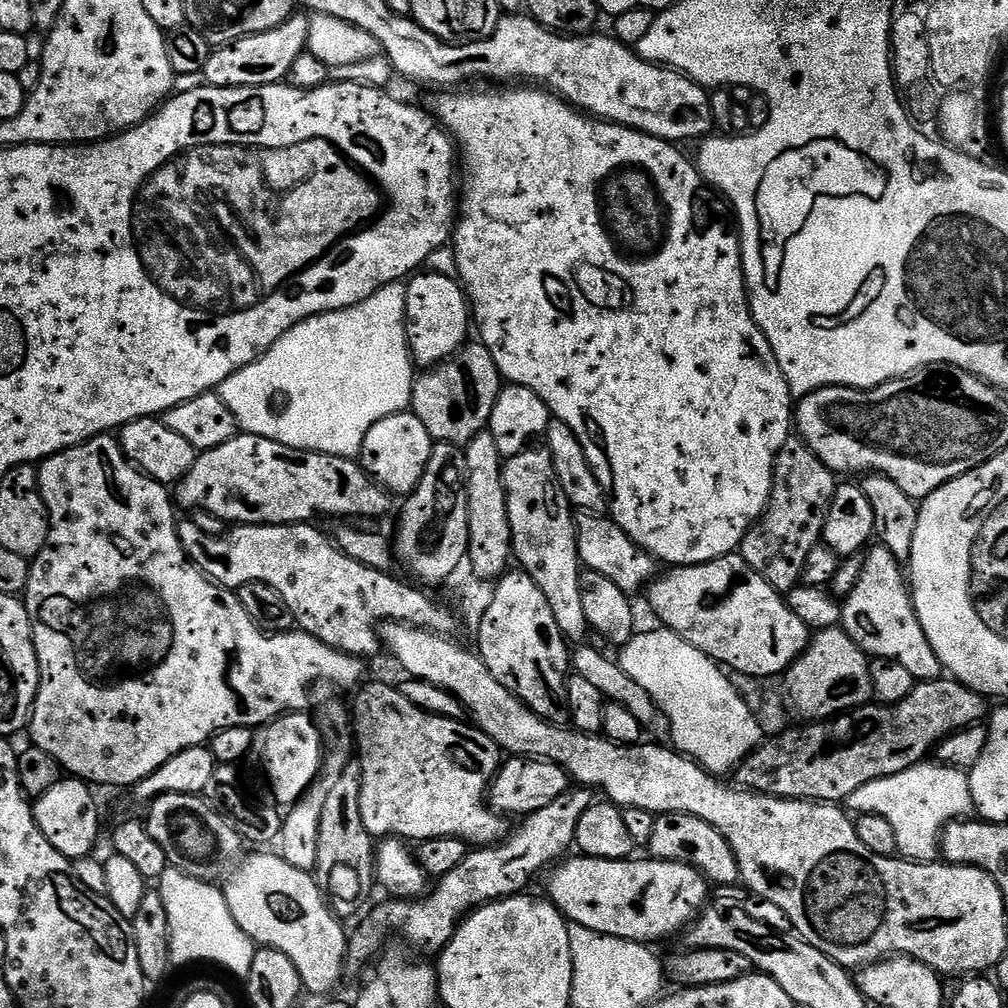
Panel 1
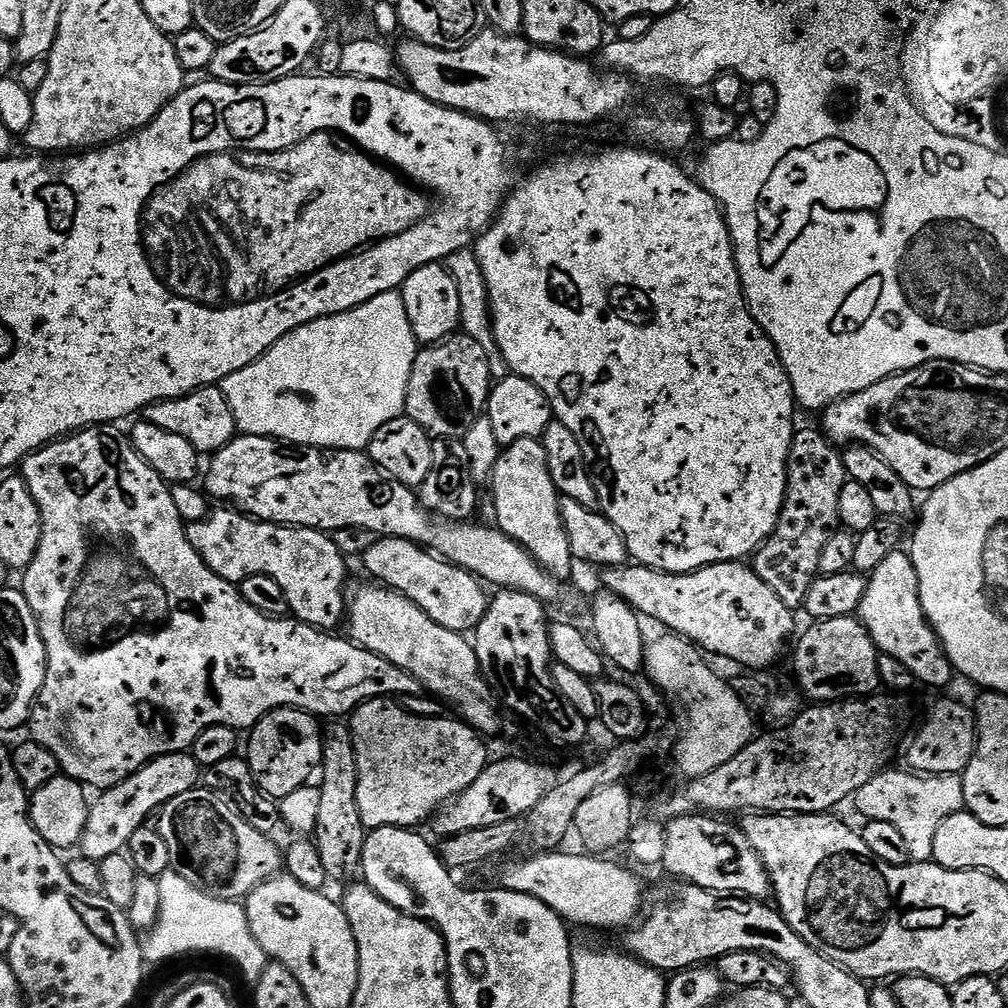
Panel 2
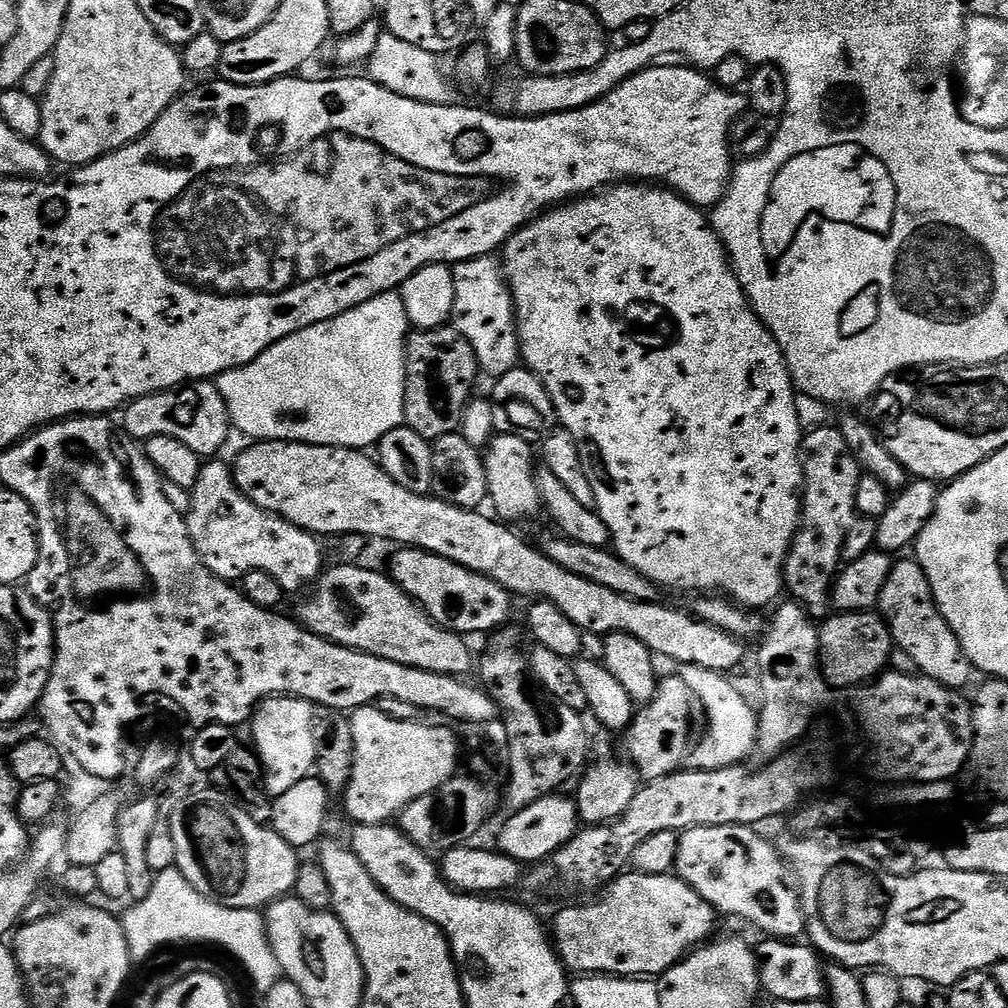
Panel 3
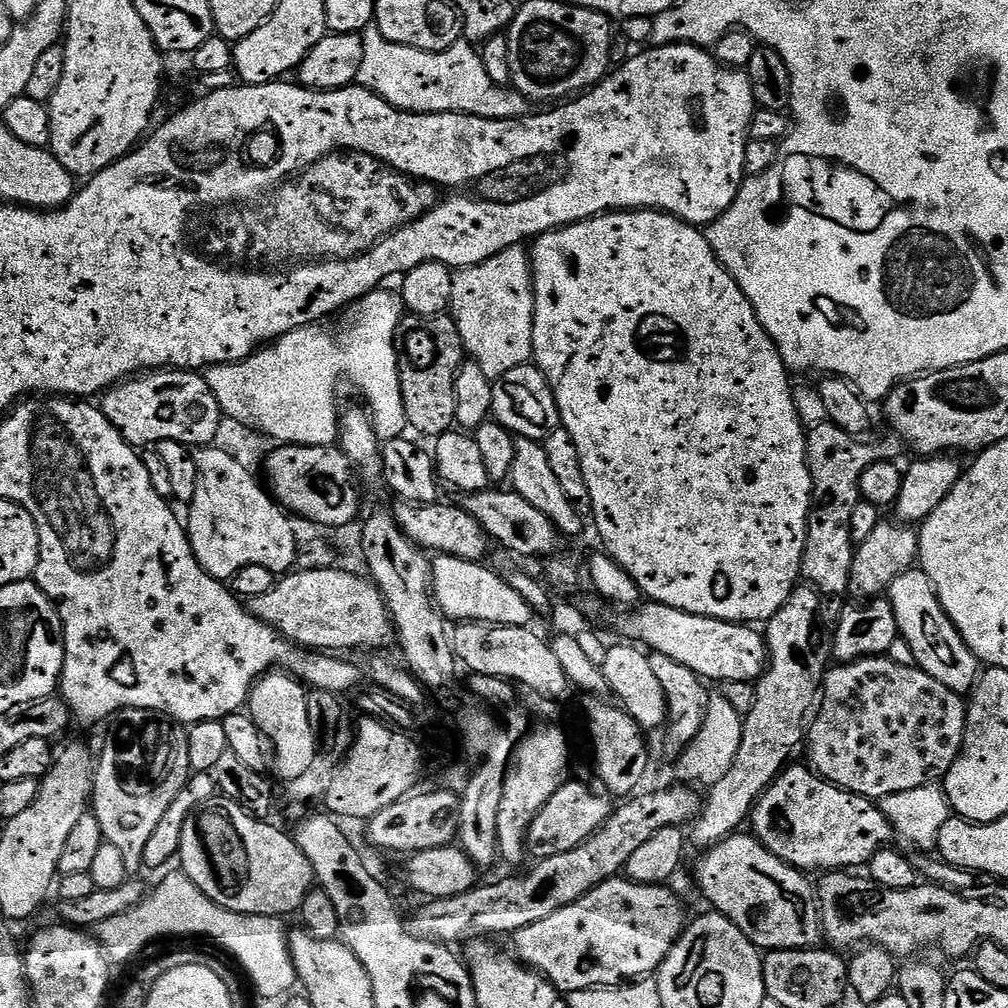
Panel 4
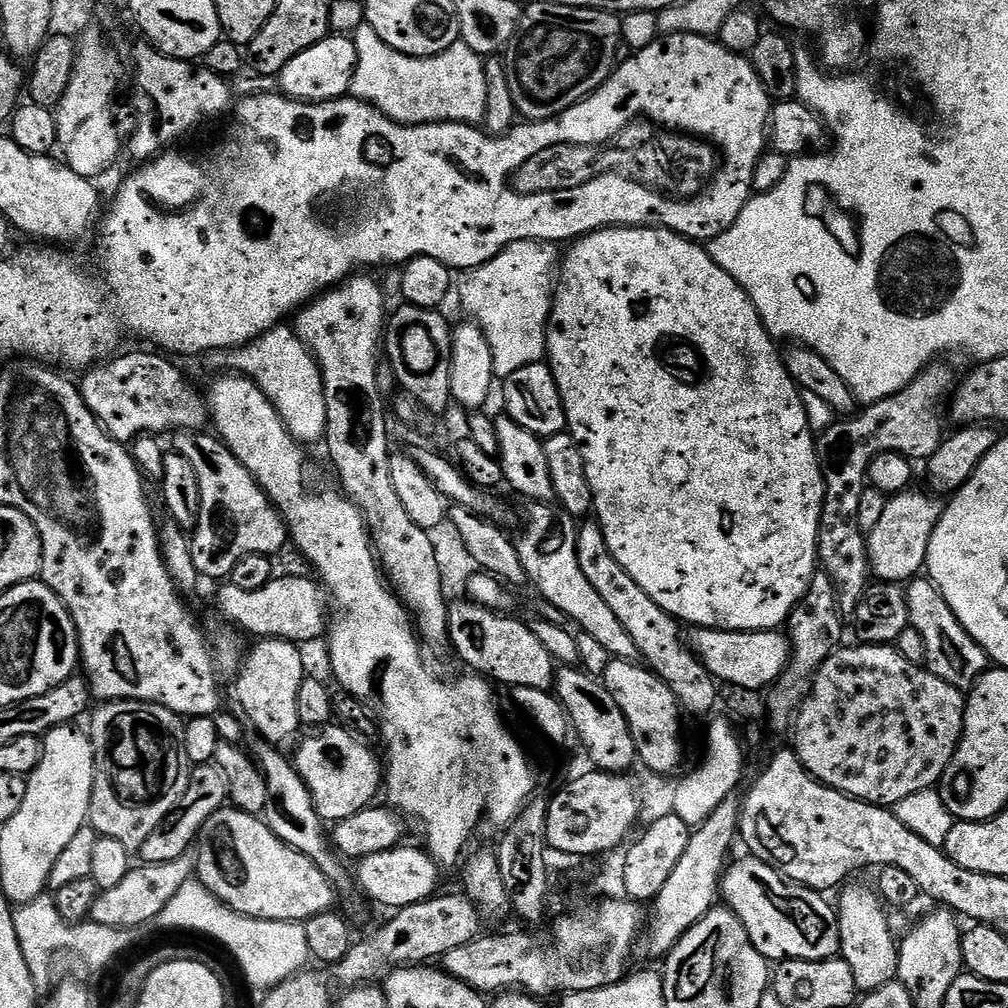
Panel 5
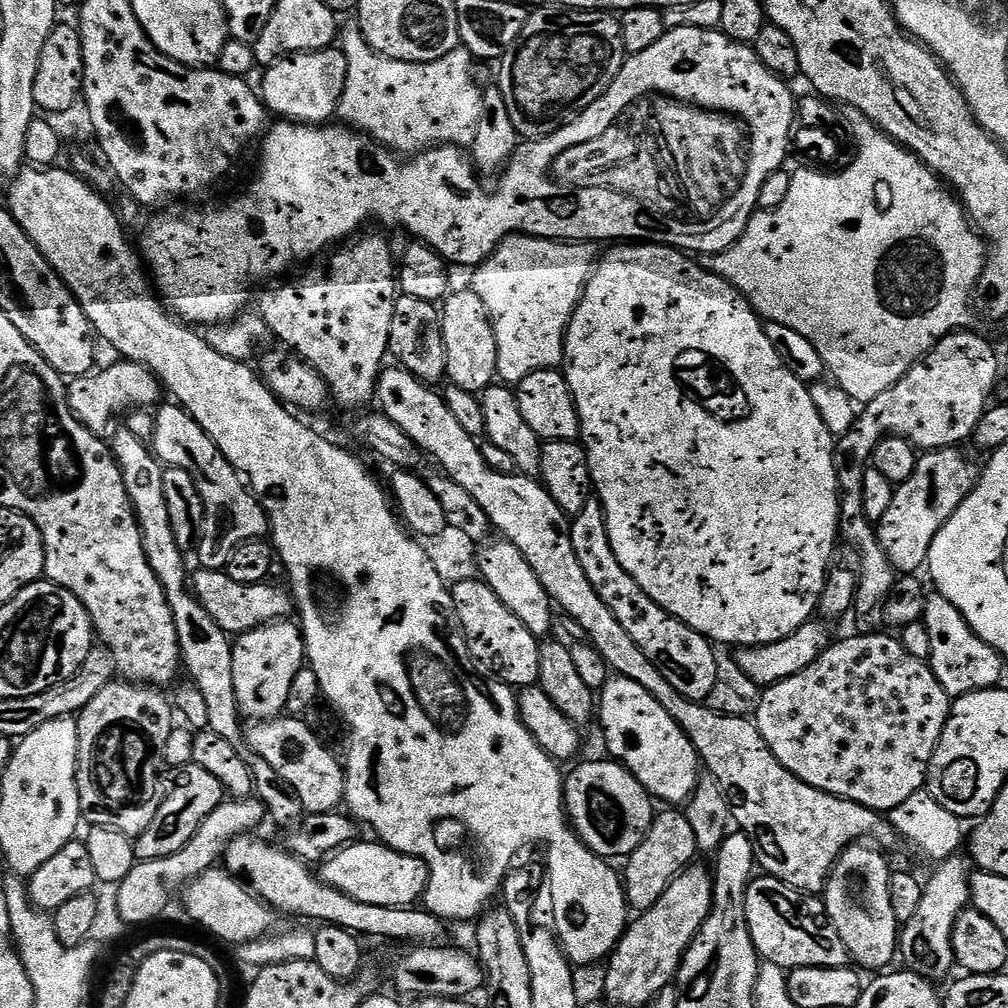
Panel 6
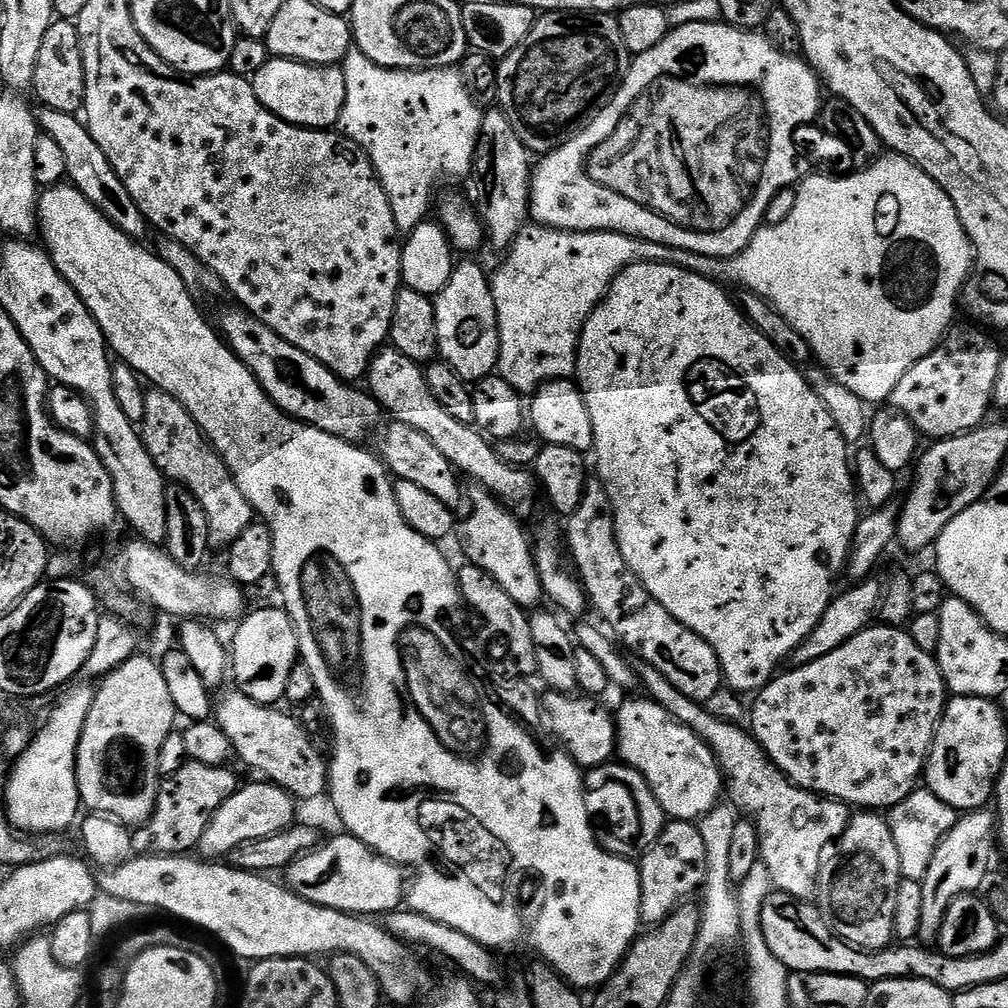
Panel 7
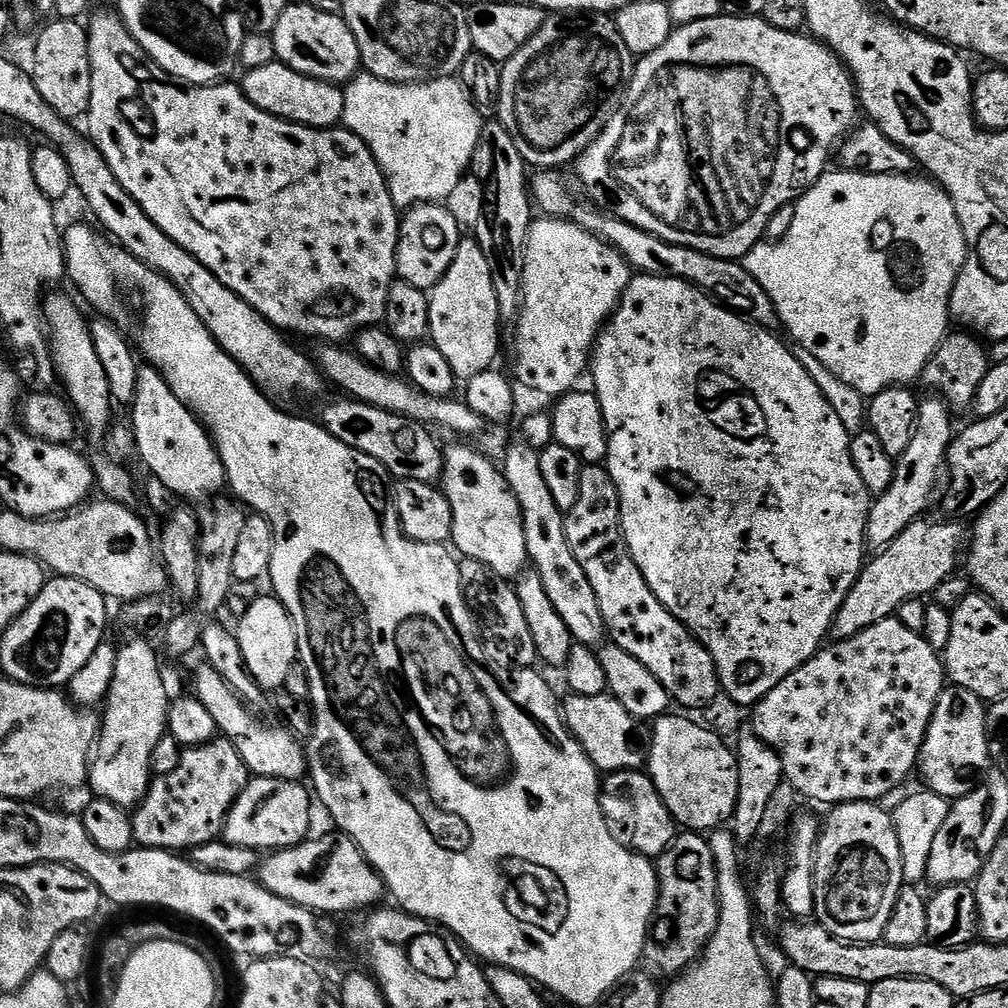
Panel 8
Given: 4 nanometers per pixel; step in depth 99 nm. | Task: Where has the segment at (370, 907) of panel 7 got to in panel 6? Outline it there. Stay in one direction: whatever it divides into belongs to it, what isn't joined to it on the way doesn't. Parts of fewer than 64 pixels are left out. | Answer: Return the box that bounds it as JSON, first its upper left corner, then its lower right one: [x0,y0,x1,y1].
[318,842,428,908]

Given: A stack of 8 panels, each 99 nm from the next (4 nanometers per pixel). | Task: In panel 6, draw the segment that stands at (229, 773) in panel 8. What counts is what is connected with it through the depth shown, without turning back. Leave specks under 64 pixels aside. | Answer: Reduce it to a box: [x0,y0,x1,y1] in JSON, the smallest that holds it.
[134,763,226,861]

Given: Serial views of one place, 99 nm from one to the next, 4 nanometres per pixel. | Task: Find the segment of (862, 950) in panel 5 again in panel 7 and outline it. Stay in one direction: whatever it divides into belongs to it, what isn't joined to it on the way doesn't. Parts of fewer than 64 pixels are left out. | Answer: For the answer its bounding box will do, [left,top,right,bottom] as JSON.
[818,810,901,953]

